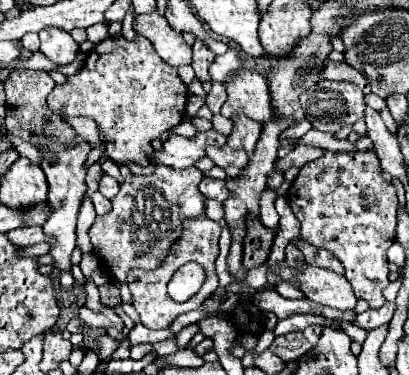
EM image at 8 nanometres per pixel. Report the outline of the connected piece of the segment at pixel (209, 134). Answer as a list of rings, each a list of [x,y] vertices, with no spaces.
[[[213,128],[208,131],[198,130],[192,139],[169,133],[169,139],[165,141],[163,149],[153,153],[153,163],[171,165],[175,169],[185,169],[185,167],[195,165],[201,157],[205,157],[205,149],[209,145],[223,147],[225,135]]]

